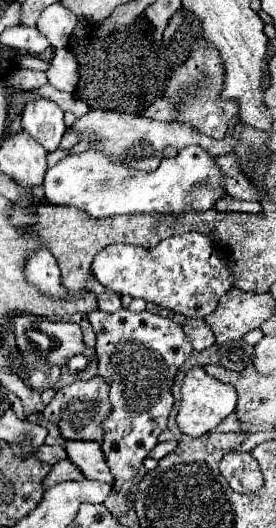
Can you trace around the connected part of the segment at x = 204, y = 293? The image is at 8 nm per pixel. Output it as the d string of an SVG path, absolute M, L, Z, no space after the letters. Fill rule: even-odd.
M198 231L164 239L154 249L144 249L140 245L108 245L94 257L92 273L106 289L118 295L142 297L182 313L184 317L198 319L212 313L220 297L234 287L232 267L216 253L212 239Z

